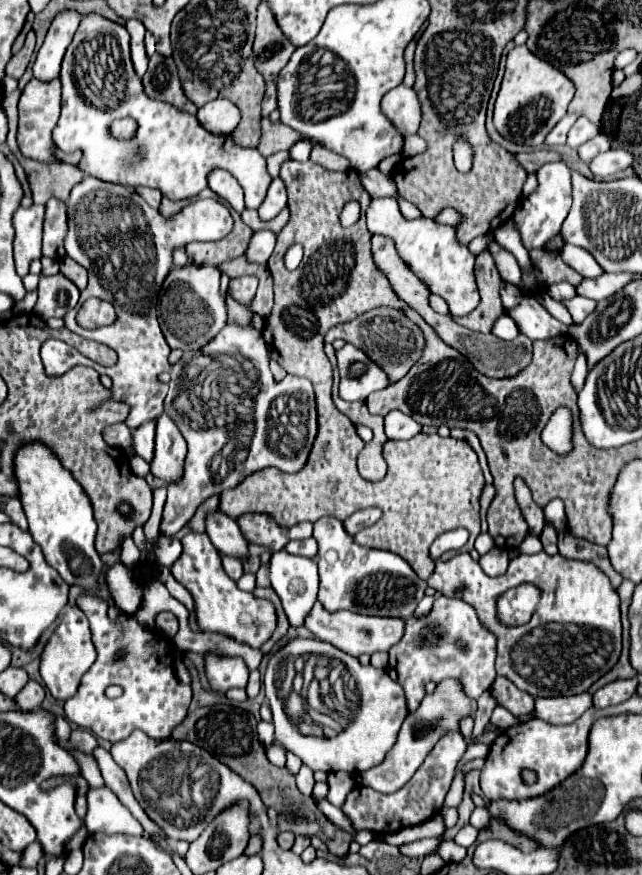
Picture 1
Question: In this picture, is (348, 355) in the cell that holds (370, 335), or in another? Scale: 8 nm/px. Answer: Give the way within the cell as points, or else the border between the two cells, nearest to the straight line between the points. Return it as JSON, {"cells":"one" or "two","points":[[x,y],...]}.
{"cells":"two","points":[[346,344],[355,345],[373,362],[376,362],[376,365],[379,365],[384,370],[391,384]]}

